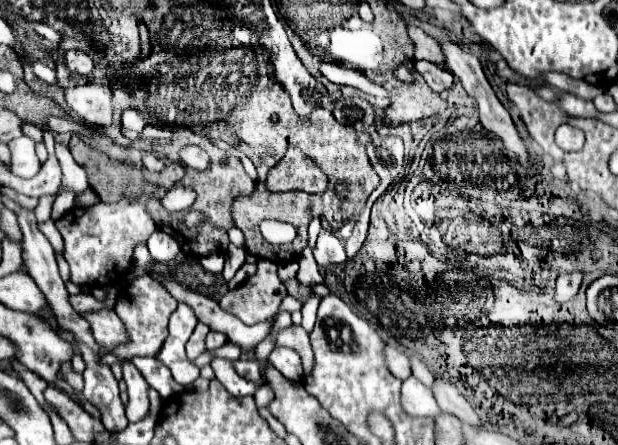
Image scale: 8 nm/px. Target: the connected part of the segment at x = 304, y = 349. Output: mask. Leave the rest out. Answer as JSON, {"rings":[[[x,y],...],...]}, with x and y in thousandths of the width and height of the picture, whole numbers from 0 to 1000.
{"rings":[[[471,730],[464,742],[455,742],[448,755],[451,778],[468,778],[484,791],[494,827],[494,845],[503,840],[506,831],[506,782],[500,773],[500,751],[485,730]]]}

